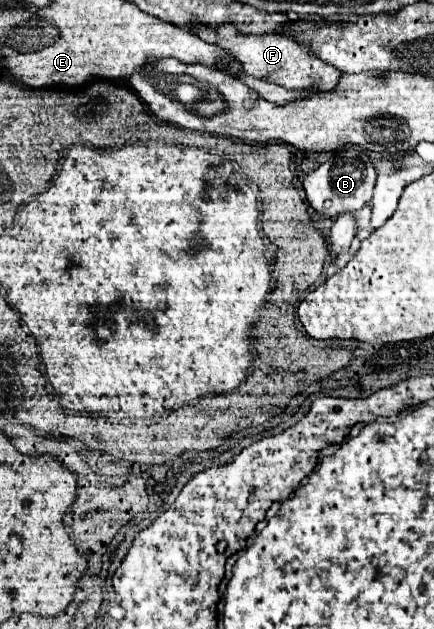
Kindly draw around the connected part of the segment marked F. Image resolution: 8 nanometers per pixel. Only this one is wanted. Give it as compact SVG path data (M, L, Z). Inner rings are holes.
M196 26L192 32L206 42L220 44L226 52L236 56L236 60L240 60L244 72L248 72L256 78L268 76L270 80L276 80L276 84L280 84L284 88L308 88L312 84L318 84L318 92L328 92L328 90L336 88L336 84L338 84L338 78L340 78L338 68L332 68L332 66L324 64L322 60L316 60L316 56L308 56L306 48L300 48L292 38L288 38L284 34L278 34L278 32L260 34L260 36L258 34L240 34L240 32L236 32L234 26L222 26L218 30Z

